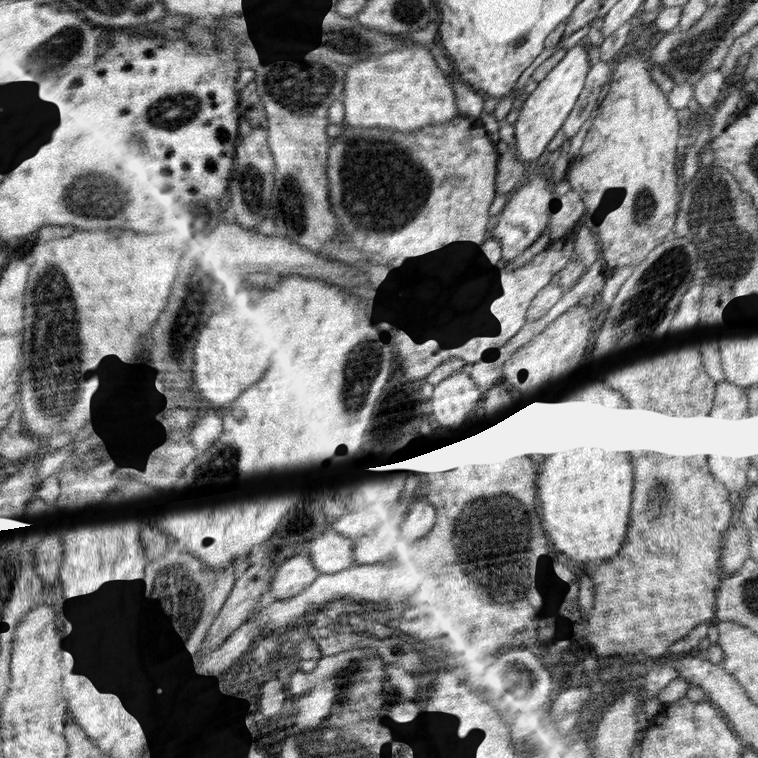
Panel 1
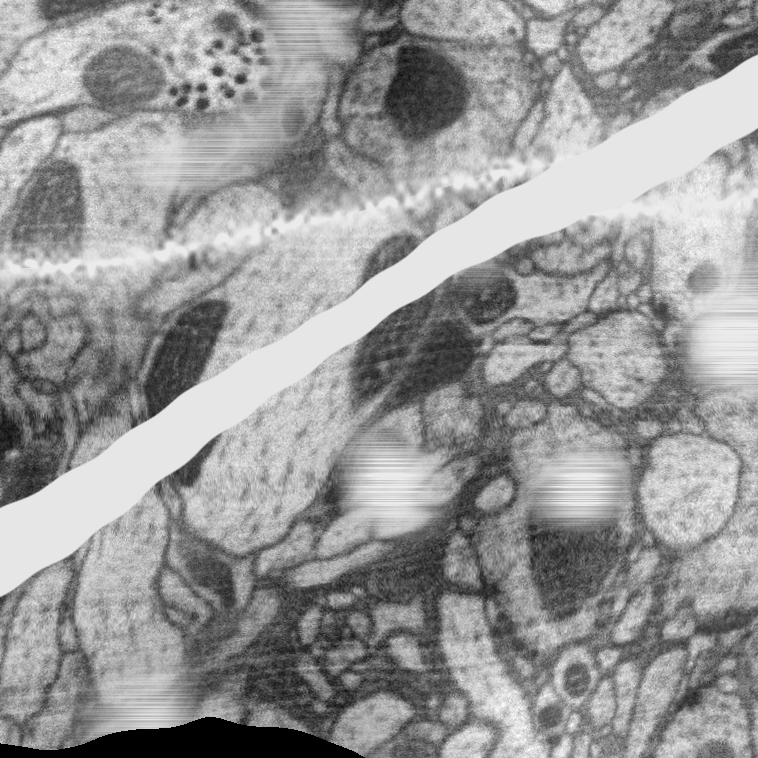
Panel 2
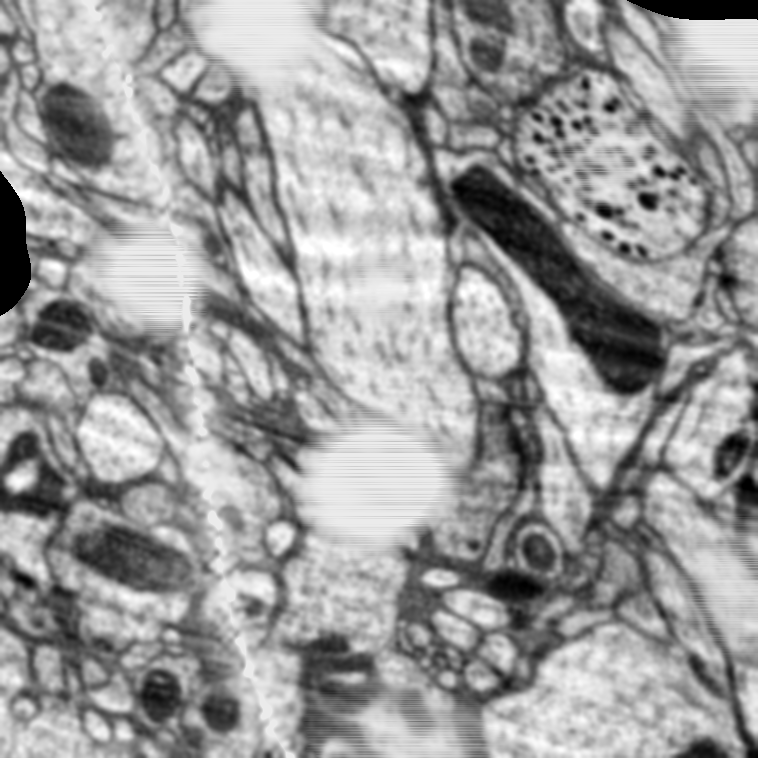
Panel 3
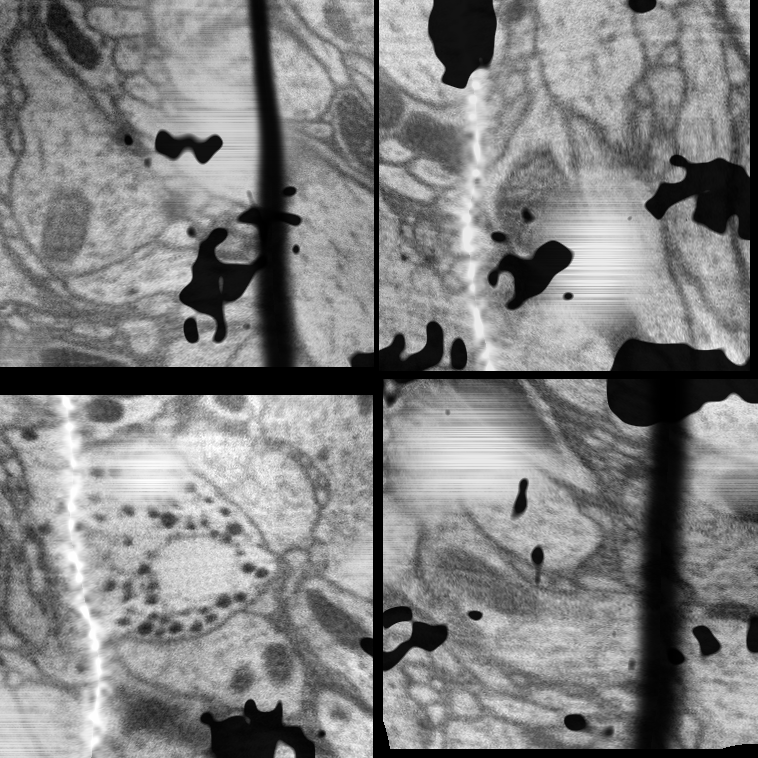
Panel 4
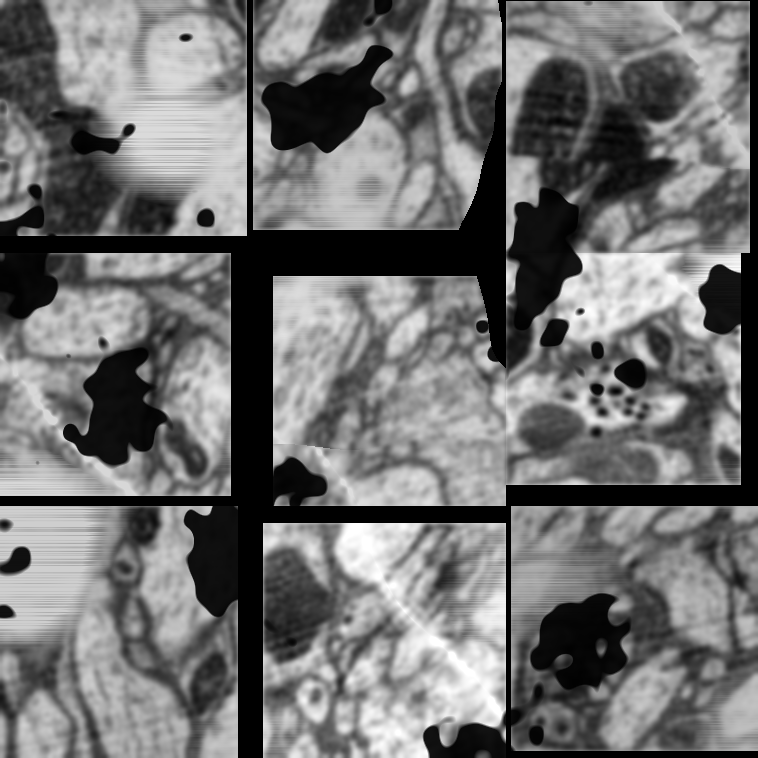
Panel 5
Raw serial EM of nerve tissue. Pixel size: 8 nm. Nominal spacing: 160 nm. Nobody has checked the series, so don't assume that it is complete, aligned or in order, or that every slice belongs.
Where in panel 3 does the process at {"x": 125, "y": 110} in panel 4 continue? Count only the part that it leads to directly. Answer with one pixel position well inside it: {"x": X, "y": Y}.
{"x": 193, "y": 154}

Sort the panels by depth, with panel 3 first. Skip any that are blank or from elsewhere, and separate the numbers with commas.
3, 4, 1, 2, 5

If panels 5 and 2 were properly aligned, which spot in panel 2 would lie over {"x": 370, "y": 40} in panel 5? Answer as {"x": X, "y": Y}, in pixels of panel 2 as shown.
{"x": 710, "y": 67}

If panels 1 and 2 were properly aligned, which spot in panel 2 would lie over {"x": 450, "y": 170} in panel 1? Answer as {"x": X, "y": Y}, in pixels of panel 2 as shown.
{"x": 503, "y": 73}

